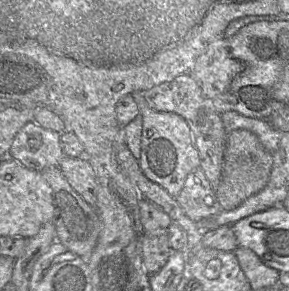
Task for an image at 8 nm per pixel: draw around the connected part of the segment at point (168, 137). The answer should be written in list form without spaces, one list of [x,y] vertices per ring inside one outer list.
[[[143,91],[132,94],[143,119],[139,165],[144,175],[176,197],[187,175],[200,167],[200,157],[187,122],[172,112],[157,112],[146,102]]]

